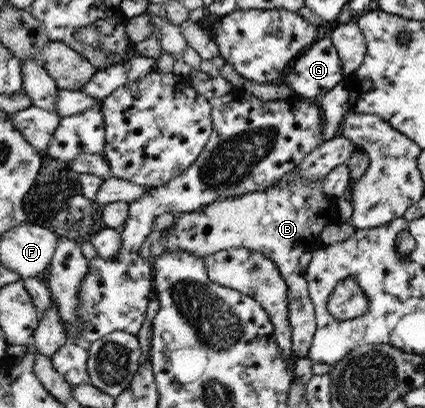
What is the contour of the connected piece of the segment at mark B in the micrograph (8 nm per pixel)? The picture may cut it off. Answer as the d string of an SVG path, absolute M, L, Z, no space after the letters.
M296 168L292 172L286 173L276 184L273 184L271 188L266 190L247 192L223 199L219 198L213 200L213 203L210 203L208 207L182 213L174 221L175 225L162 242L165 245L164 251L186 251L191 255L203 258L217 251L235 247L252 249L253 251L264 253L265 257L271 257L276 262L276 265L279 266L279 270L288 284L288 313L291 315L292 324L292 350L297 358L301 358L307 357L312 347L316 313L313 313L314 303L311 293L307 291L308 280L306 277L303 277L303 273L297 273L299 271L299 257L305 251L305 243L313 243L315 241L311 237L319 237L326 225L340 223L341 221L337 214L337 198L325 195L322 188L324 187L323 179L317 178L310 182L298 179L300 179L300 172Z

